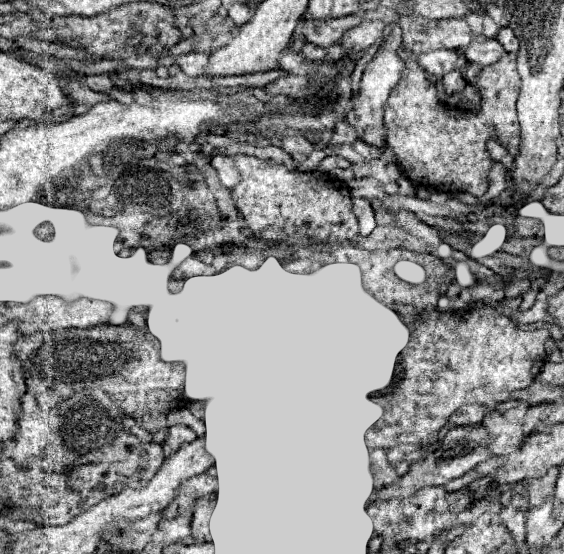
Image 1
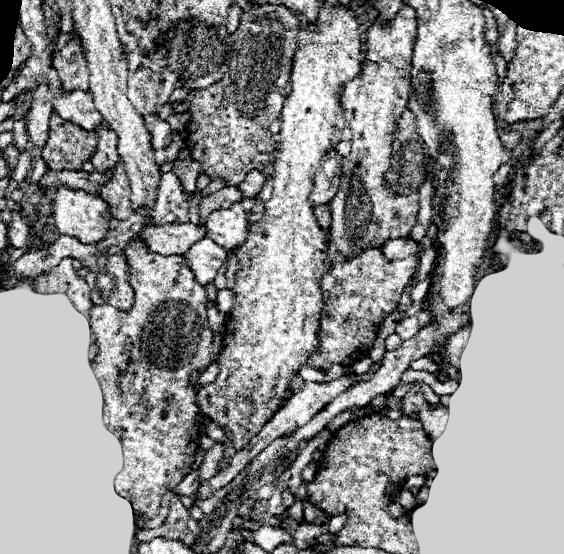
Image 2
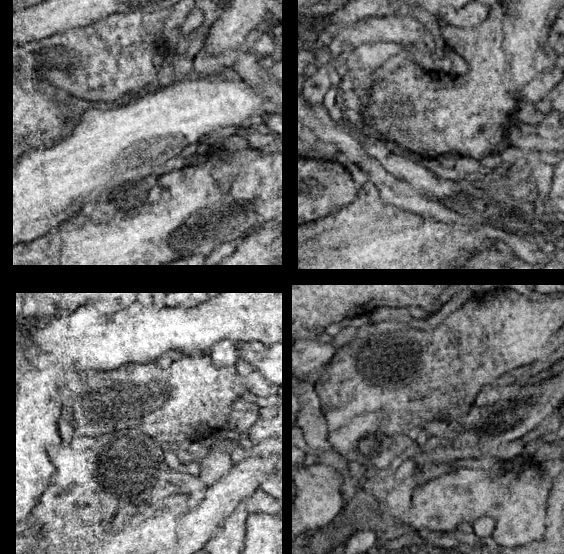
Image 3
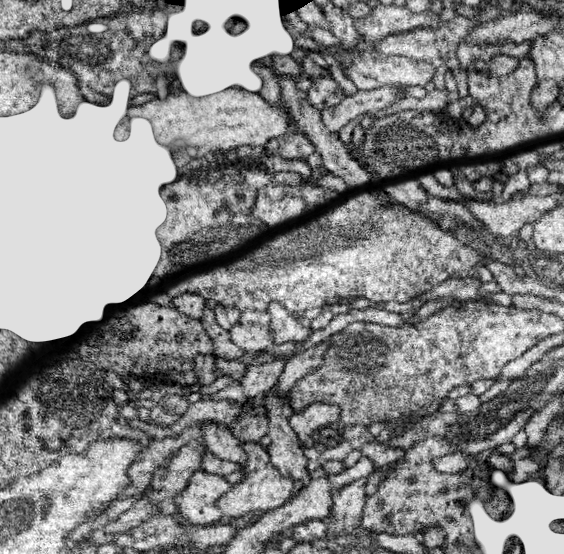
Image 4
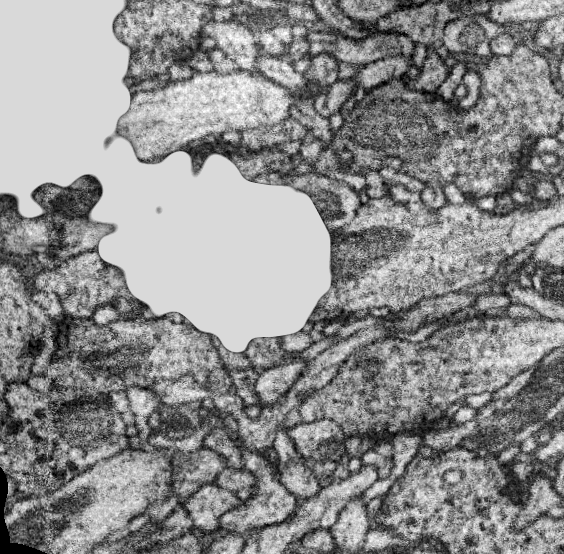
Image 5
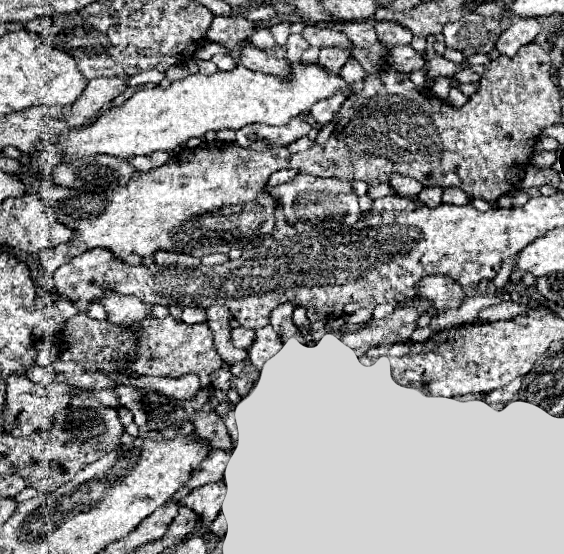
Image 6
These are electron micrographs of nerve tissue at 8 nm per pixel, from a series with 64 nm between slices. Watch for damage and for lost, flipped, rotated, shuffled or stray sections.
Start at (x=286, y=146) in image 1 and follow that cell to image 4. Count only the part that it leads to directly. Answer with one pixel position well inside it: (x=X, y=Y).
(x=291, y=147)

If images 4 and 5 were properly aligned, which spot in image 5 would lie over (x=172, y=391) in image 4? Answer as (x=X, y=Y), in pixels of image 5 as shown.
(x=181, y=409)

